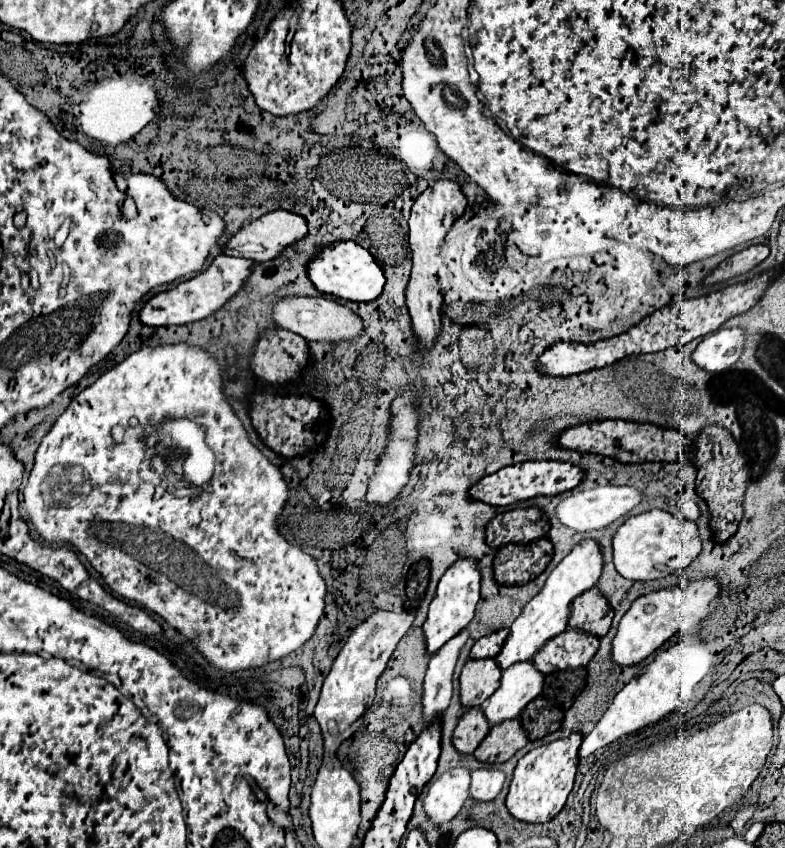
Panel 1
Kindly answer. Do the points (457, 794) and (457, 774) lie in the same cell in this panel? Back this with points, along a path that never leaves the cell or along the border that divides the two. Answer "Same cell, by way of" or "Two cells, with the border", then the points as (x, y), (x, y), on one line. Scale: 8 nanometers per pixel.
Same cell, by way of (462, 782)

